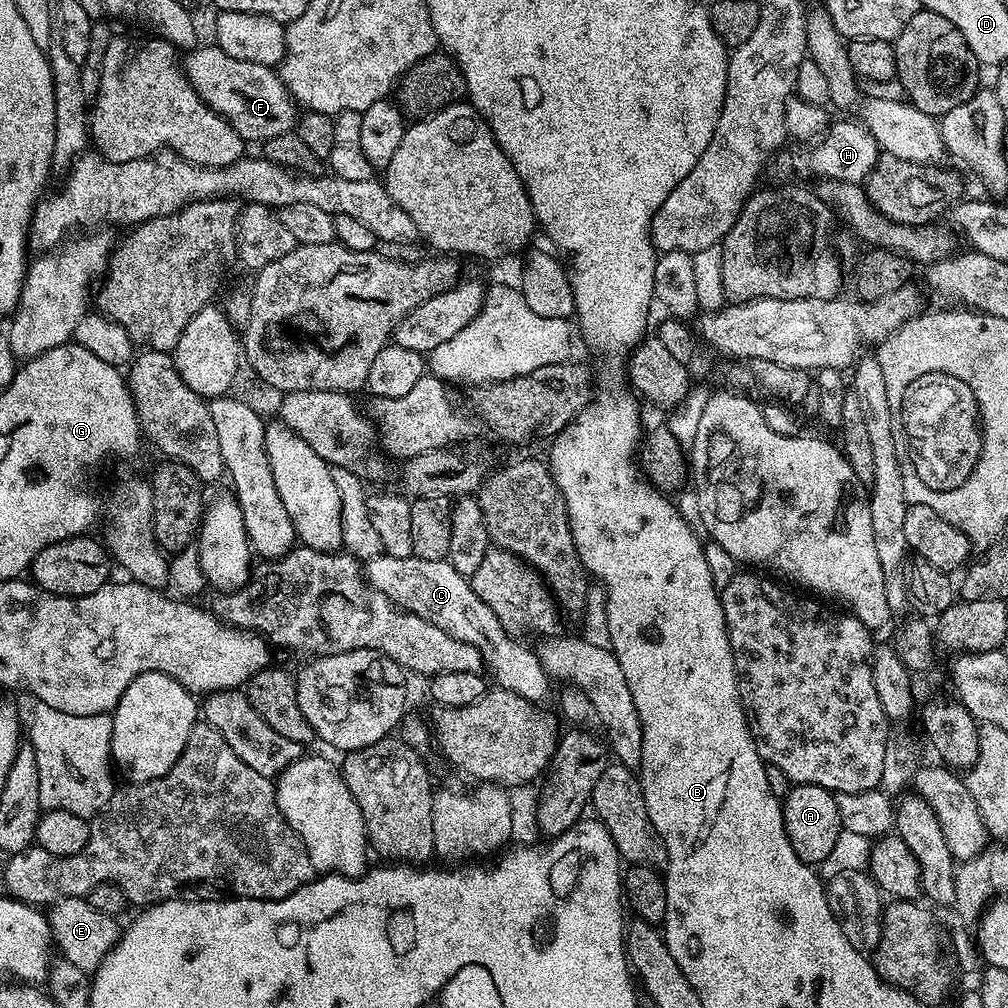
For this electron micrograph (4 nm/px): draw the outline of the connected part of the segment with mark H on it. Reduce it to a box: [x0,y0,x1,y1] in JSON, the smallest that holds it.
[774,119,882,185]

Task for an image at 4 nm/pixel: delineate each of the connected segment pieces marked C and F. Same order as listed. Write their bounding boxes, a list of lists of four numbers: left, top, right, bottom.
[[362,554,550,702],[182,43,298,142]]

